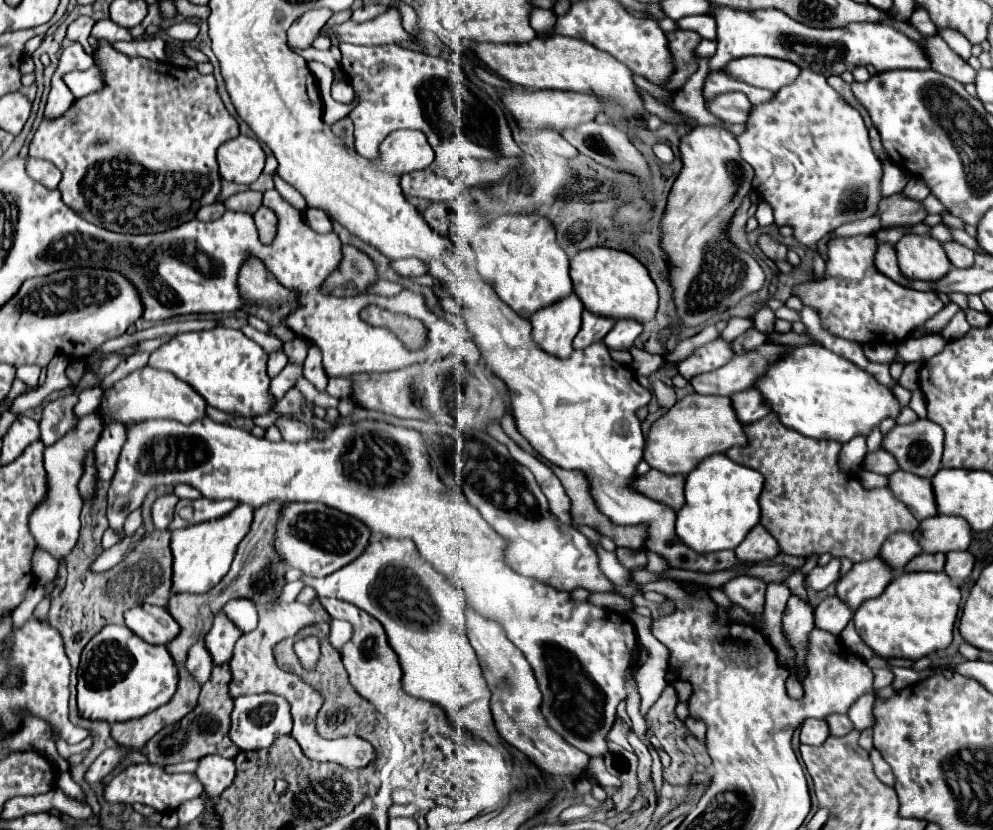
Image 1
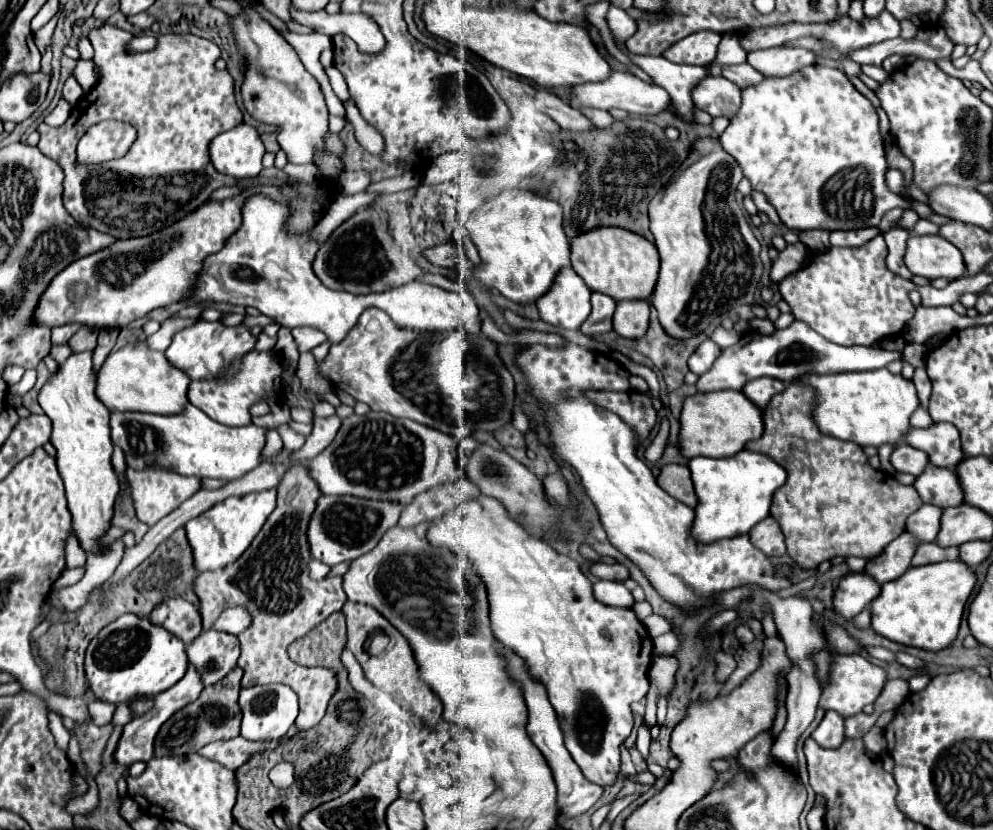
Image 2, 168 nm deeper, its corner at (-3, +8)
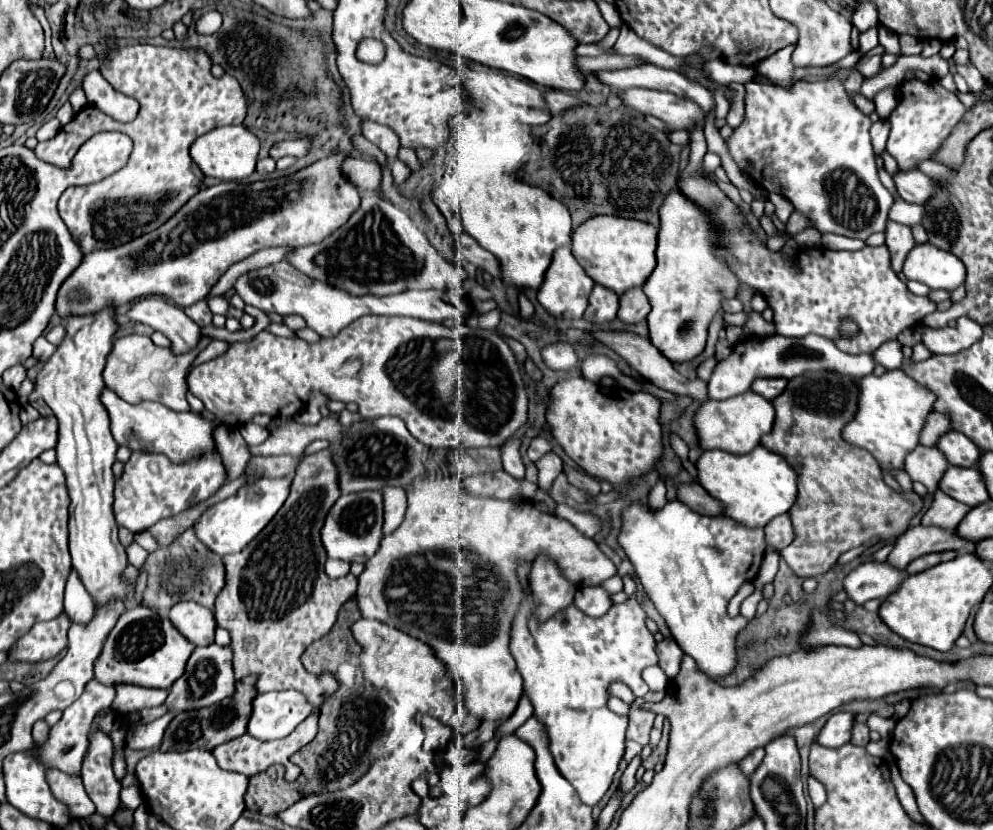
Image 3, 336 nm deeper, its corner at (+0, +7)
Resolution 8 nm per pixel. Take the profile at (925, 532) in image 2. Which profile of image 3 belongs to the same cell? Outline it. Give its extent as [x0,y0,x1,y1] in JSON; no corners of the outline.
[921,491,971,529]

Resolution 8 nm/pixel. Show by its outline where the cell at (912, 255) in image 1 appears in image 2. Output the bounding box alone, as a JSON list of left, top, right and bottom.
[904,236,966,280]

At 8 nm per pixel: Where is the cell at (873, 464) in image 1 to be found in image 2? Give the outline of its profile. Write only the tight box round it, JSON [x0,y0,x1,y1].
[890,444,930,476]

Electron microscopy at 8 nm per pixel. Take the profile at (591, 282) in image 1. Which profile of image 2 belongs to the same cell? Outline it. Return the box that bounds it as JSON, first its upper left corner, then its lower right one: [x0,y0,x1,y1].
[572,228,660,302]

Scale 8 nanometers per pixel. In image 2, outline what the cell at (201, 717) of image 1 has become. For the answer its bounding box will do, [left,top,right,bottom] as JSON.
[154,668,244,756]

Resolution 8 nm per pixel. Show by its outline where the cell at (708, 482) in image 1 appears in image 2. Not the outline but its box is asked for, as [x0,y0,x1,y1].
[688,450,786,542]

